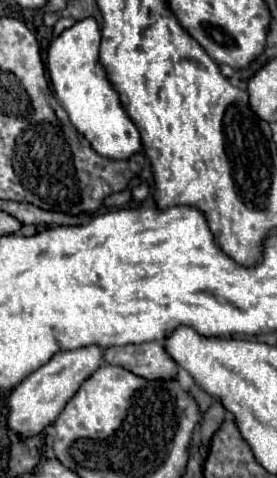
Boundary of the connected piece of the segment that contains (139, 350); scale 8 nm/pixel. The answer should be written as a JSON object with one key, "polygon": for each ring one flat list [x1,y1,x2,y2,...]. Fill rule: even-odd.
{"polygon":[[143,342,139,346,107,348,103,352,103,360,107,364,131,368,137,376,143,376,149,380,177,376,177,364,169,358,163,344,159,342]]}

